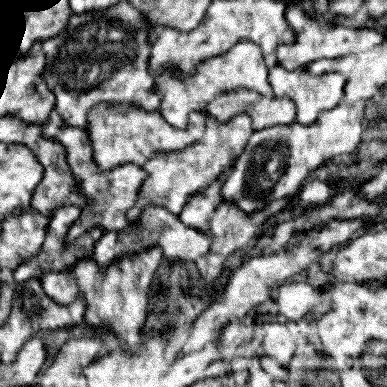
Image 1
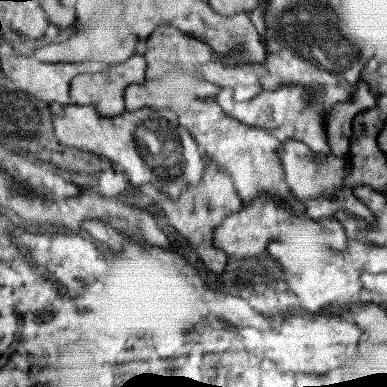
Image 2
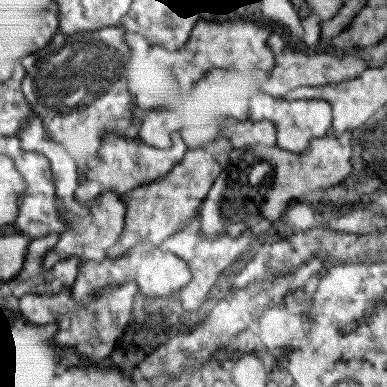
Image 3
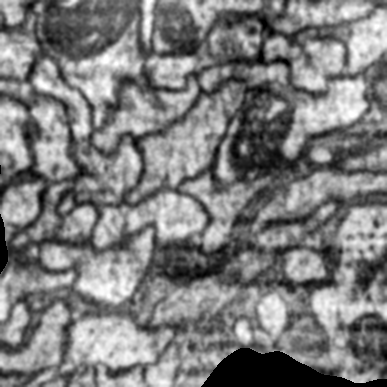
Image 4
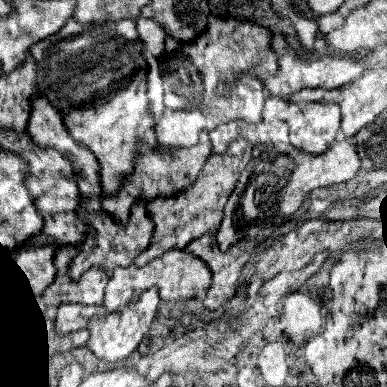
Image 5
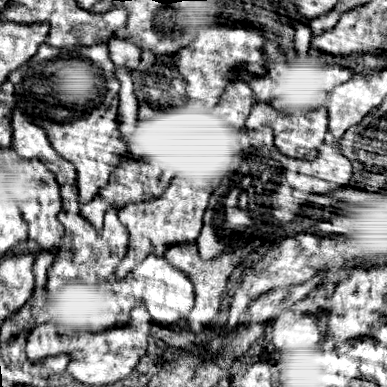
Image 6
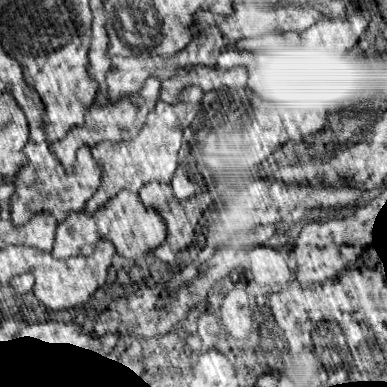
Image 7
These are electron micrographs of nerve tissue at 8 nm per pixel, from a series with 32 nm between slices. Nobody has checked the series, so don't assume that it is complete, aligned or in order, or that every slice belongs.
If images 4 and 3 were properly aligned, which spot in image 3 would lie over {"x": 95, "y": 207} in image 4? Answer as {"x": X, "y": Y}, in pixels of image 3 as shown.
{"x": 77, "y": 264}

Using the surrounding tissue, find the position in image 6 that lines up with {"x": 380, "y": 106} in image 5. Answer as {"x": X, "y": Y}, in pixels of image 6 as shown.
{"x": 368, "y": 106}

